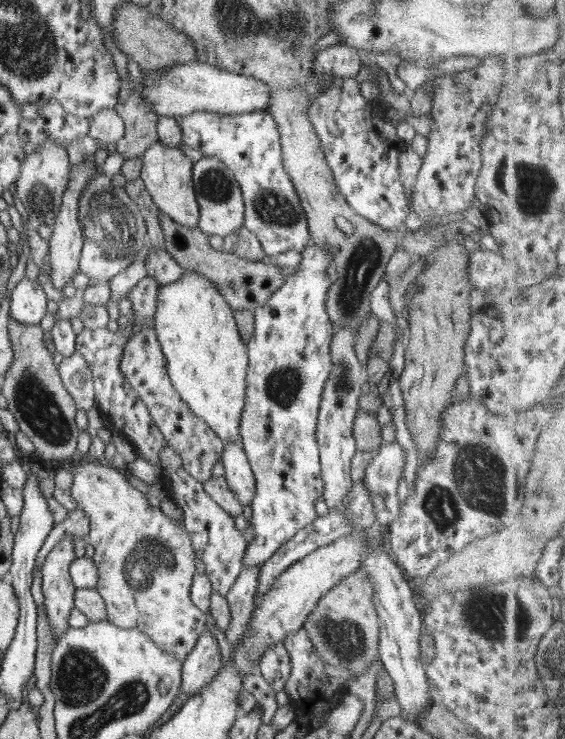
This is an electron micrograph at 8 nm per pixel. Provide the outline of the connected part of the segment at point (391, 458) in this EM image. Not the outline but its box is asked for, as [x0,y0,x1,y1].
[365,443,406,527]

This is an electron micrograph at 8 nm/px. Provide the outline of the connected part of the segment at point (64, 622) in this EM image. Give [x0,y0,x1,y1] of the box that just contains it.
[42,535,77,641]

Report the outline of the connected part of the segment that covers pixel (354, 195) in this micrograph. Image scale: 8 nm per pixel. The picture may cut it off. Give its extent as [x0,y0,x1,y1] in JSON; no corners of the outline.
[308,78,411,233]

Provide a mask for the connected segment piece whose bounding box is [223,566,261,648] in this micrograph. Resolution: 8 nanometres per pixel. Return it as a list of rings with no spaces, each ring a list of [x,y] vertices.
[[[243,566],[236,583],[232,589],[226,594],[229,604],[232,621],[228,625],[228,629],[224,633],[228,642],[234,648],[239,640],[244,636],[246,627],[255,610],[254,595],[258,589],[258,575],[260,575],[261,566],[256,568],[246,568]]]

